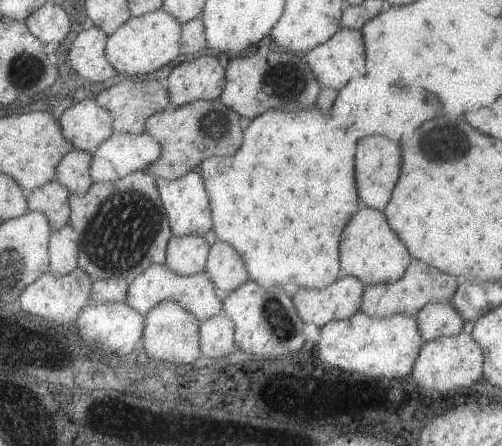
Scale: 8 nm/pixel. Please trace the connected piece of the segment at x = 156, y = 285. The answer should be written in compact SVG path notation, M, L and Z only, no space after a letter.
M158 264L150 267L150 271L146 271L144 275L139 275L138 279L134 279L129 285L130 289L126 302L136 311L142 312L142 315L148 315L149 311L166 300L180 303L187 311L196 315L200 321L225 314L223 296L217 291L213 280L206 271L192 276L180 276L167 264Z

